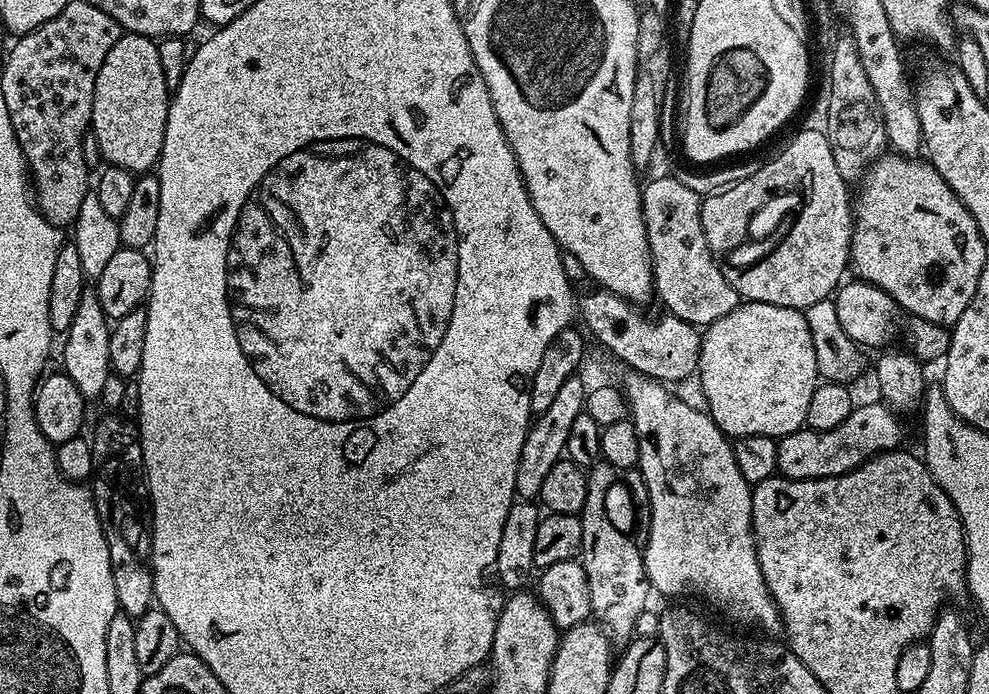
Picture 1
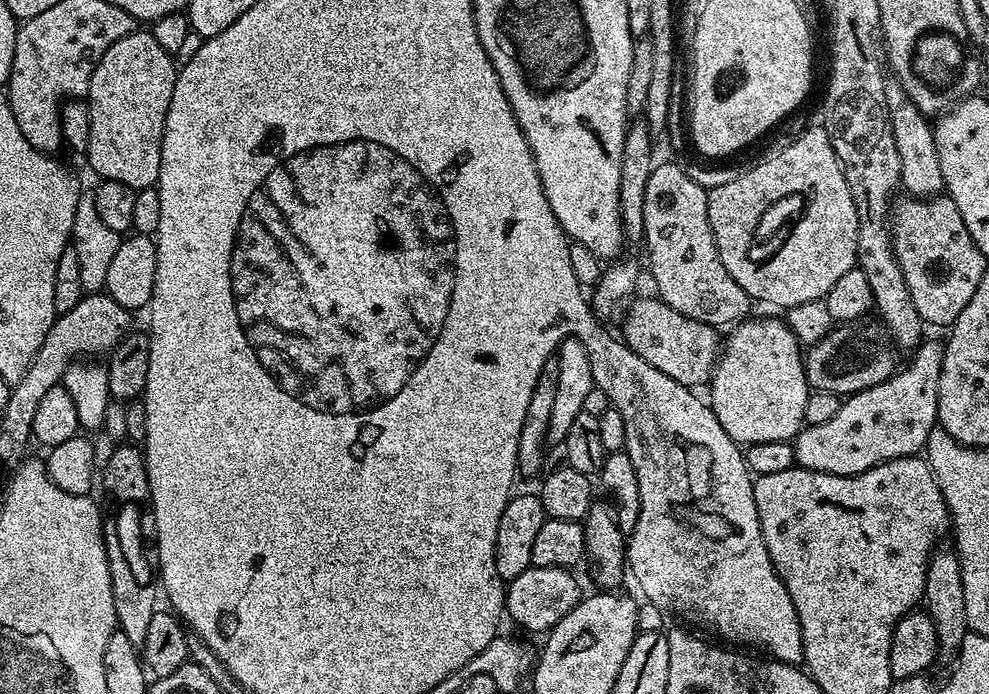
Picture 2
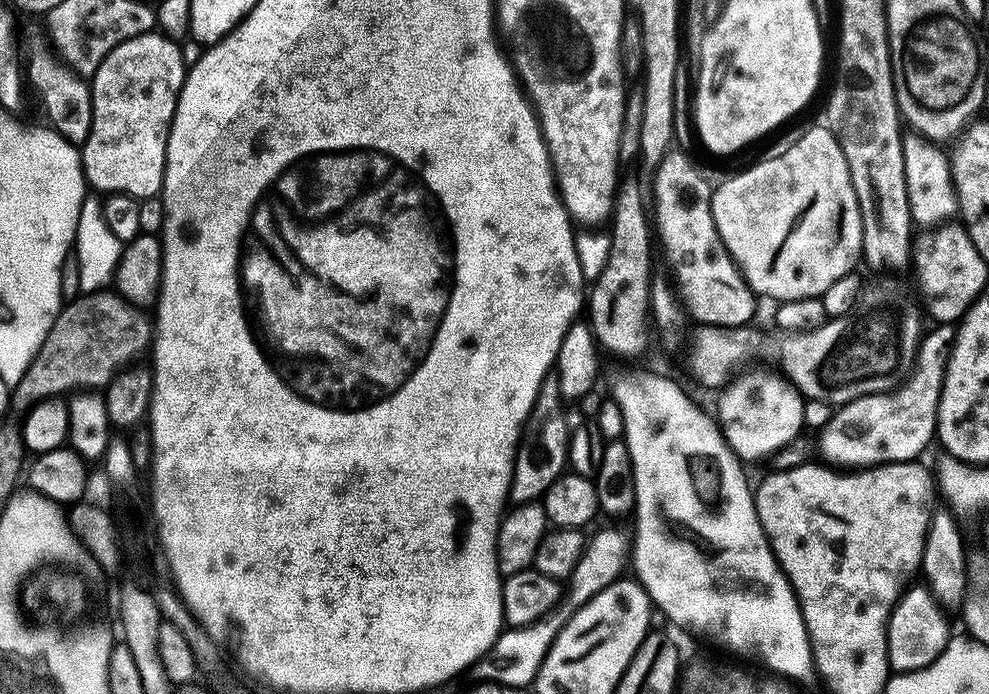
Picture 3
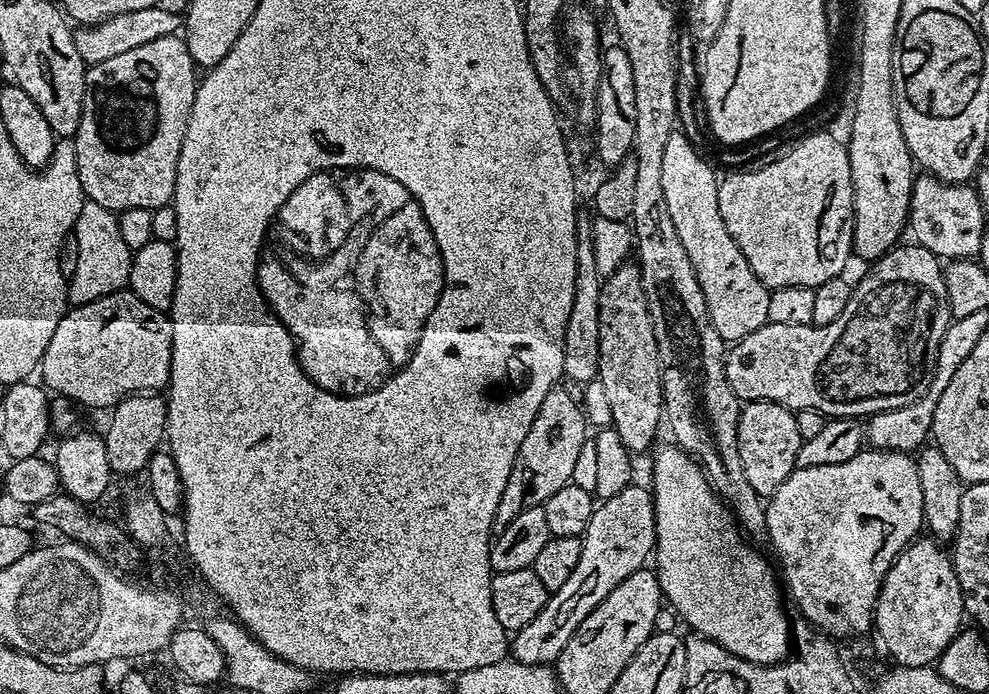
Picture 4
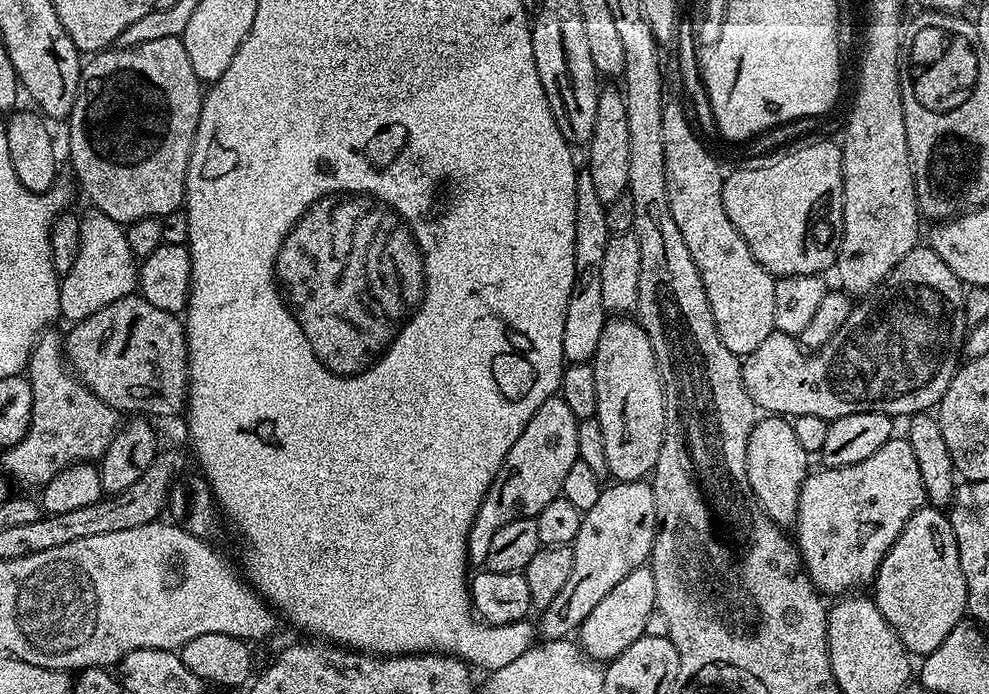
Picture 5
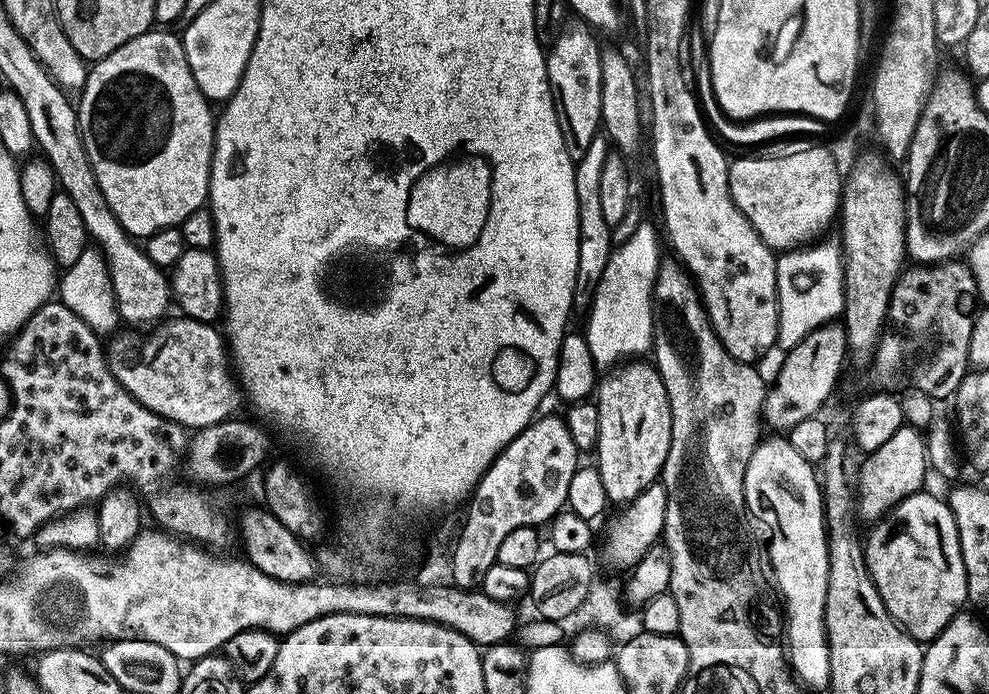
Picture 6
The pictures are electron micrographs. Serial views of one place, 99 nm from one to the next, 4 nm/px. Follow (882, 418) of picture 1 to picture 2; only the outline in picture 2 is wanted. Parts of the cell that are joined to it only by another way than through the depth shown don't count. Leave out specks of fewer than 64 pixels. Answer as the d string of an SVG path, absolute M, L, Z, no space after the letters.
M925 339L913 356L908 368L901 367L886 382L853 392L834 418L801 427L792 444L796 464L835 476L857 476L887 460L917 455L938 424L936 407L944 344Z

